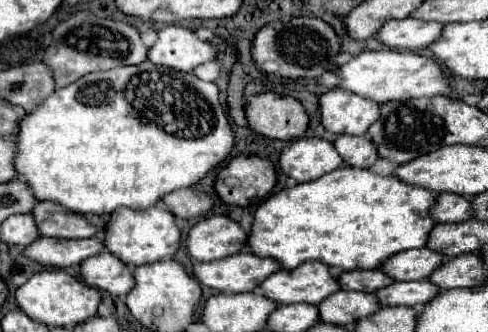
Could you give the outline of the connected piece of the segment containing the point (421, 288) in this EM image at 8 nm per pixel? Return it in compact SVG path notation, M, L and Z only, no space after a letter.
M423 279L423 281L409 281L409 283L393 283L377 291L377 299L381 301L381 305L421 307L421 305L427 305L437 293L439 293L439 287Z

